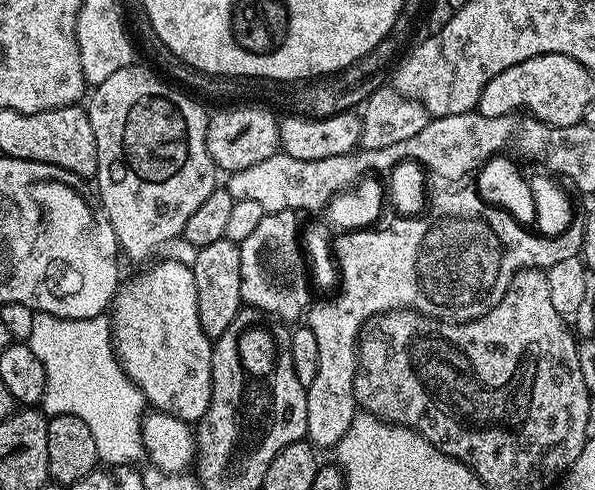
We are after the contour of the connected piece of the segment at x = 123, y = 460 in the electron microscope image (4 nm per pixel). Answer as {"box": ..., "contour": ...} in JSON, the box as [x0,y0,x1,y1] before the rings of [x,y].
{"box":[28,313,148,468],"contour":[[[35,313],[34,319],[32,320],[32,332],[28,344],[32,348],[32,352],[36,352],[36,360],[40,360],[40,364],[44,364],[46,383],[44,384],[44,396],[40,403],[42,413],[47,416],[53,416],[55,414],[71,414],[72,416],[80,416],[80,420],[84,420],[84,424],[88,424],[88,428],[92,431],[92,437],[96,439],[96,452],[103,463],[111,462],[111,467],[114,468],[137,463],[137,458],[139,457],[141,459],[144,454],[142,448],[142,420],[148,403],[146,399],[142,397],[142,392],[138,389],[136,383],[127,376],[127,374],[122,370],[122,365],[118,363],[118,356],[114,352],[114,344],[112,341],[111,319],[106,316],[99,316],[97,318],[57,318],[51,314]]]}

